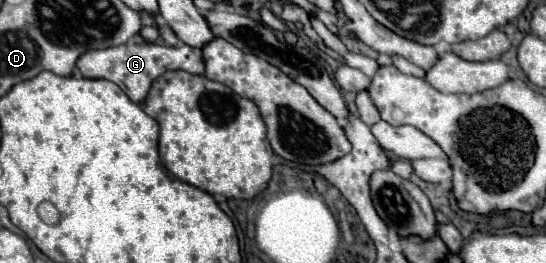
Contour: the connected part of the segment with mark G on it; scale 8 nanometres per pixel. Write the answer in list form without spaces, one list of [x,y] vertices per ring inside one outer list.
[[[120,44],[120,46],[110,46],[104,50],[86,50],[78,62],[76,62],[78,70],[82,72],[82,76],[86,78],[104,78],[110,80],[114,84],[118,84],[128,96],[130,100],[134,100],[136,104],[142,104],[148,88],[152,84],[152,80],[156,80],[162,72],[166,70],[186,70],[190,74],[204,74],[204,60],[202,60],[202,52],[198,48],[192,46],[162,46],[162,44]]]

